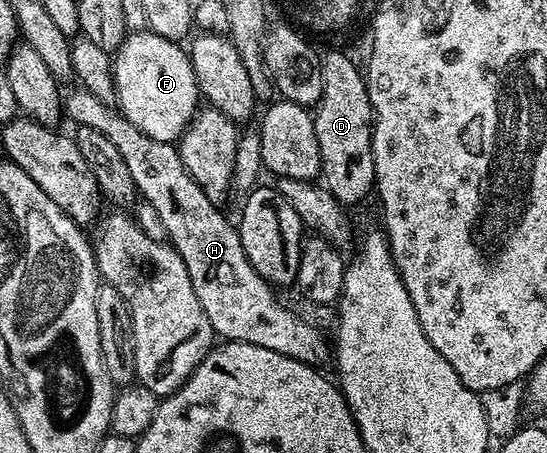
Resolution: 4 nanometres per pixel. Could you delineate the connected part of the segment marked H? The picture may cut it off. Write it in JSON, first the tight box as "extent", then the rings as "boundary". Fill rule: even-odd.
{"extent":[64,88,332,368],"boundary":[[[74,88],[70,95],[65,95],[64,114],[79,127],[98,129],[116,144],[117,151],[128,164],[137,193],[152,204],[164,220],[168,241],[184,260],[192,288],[196,288],[196,300],[200,300],[200,308],[204,308],[204,316],[208,316],[208,324],[212,324],[219,339],[272,348],[272,352],[280,352],[280,356],[300,360],[315,368],[331,365],[332,346],[327,335],[305,323],[297,309],[289,310],[274,295],[277,294],[275,287],[265,282],[256,268],[252,268],[244,244],[240,244],[235,223],[229,222],[218,211],[221,209],[208,200],[200,184],[192,180],[188,168],[184,168],[180,160],[175,143],[144,136],[144,132],[140,132],[140,128],[136,128],[136,124],[129,122],[114,106],[104,104],[85,88]]]}

